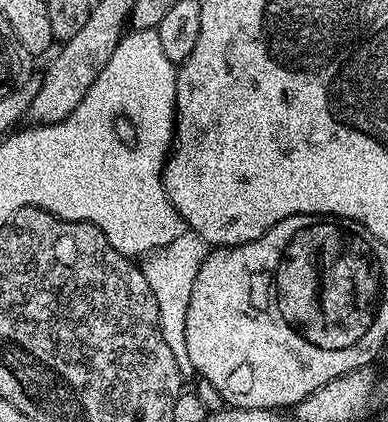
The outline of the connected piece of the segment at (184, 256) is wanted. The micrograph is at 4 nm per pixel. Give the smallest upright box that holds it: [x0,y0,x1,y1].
[142,230,209,373]

